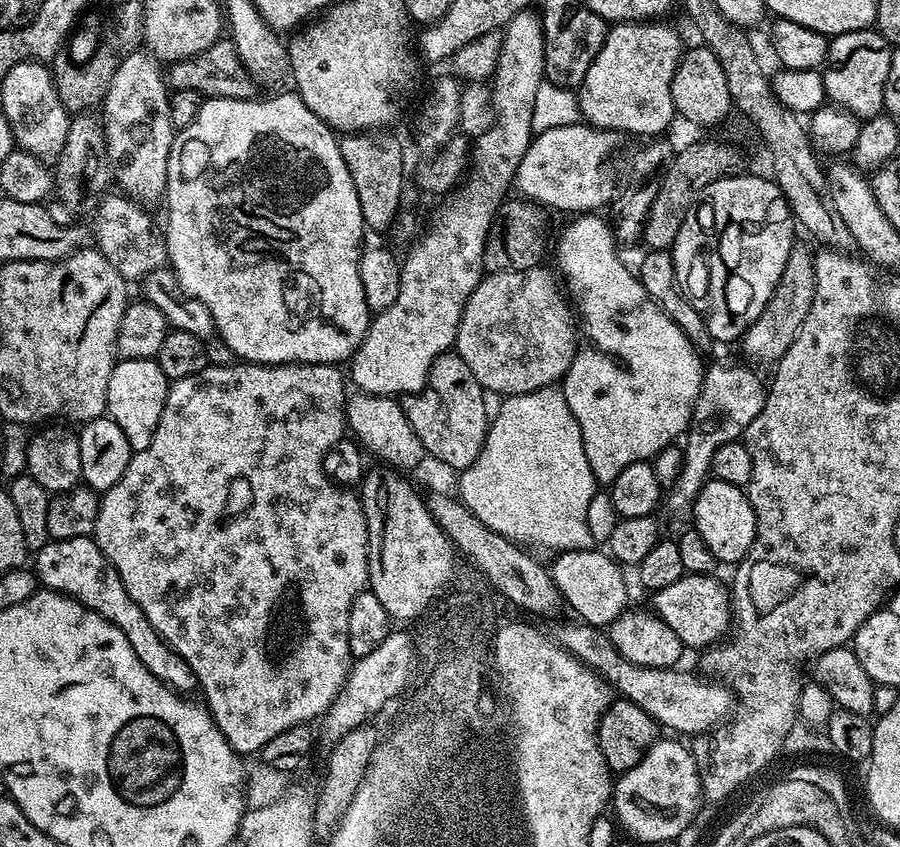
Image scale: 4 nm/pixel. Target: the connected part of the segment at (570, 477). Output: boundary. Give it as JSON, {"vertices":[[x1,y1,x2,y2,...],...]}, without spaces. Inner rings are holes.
{"vertices":[[551,386,547,388,536,389,530,393,522,393,519,396,509,395,507,398,501,399,500,413,491,417,488,432,484,435,484,445,478,454,478,458,473,464,463,469,458,476,458,496,463,500,464,505,476,515,484,525,490,530,494,530,498,534,502,534,506,539,513,542,525,542,529,540,532,544,541,544,544,548,553,548,553,553,559,554,576,549,591,549,592,528,588,525,588,511,592,508,592,499,596,496,598,485,596,476,590,470,590,462,586,462,586,450,584,449,584,439,582,438,582,430,578,426,578,422,574,418,574,414,570,410,570,406,566,406,566,398,563,391,559,387]]}

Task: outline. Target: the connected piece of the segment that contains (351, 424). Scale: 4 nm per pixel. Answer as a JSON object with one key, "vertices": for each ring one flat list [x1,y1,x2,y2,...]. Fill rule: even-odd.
{"vertices":[[356,394,346,404,346,428,356,435,356,440,368,452,377,456,377,461,397,470,413,470,426,455,422,442,414,434,403,407,390,396]]}

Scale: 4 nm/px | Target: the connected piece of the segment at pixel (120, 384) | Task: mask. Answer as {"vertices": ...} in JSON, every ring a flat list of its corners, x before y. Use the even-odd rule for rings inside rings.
{"vertices":[[121,359,112,367,106,412,111,420,118,422,133,452,146,450,146,446,150,446,150,438,154,438,154,430,158,430,158,418,162,418,162,410,166,406,169,387,170,382,156,365,155,359]]}

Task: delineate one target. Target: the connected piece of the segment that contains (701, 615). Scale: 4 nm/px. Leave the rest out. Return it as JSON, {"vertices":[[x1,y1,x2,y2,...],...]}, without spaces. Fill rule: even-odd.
{"vertices":[[686,574,678,582,673,582,671,586,666,586,666,590,655,593,654,611,657,616,661,616,678,634,678,638,684,643,685,649,704,650,709,646,725,639,724,631,730,628,730,592,720,580,716,580,715,575,694,576]]}

